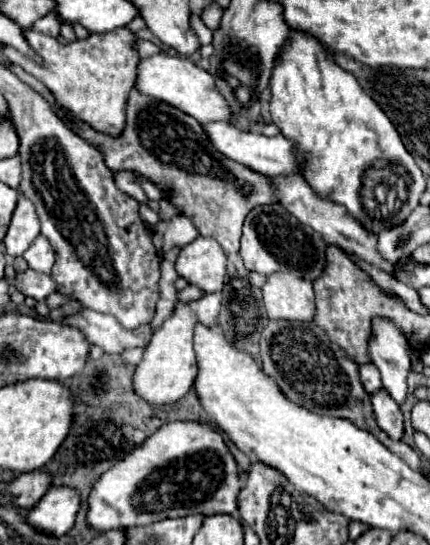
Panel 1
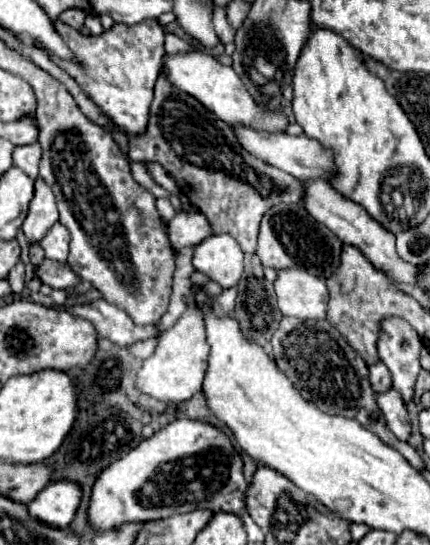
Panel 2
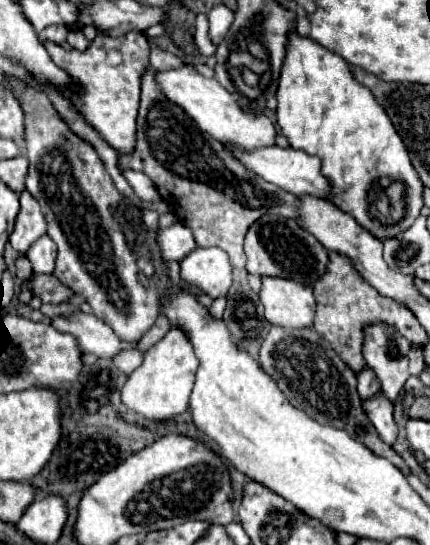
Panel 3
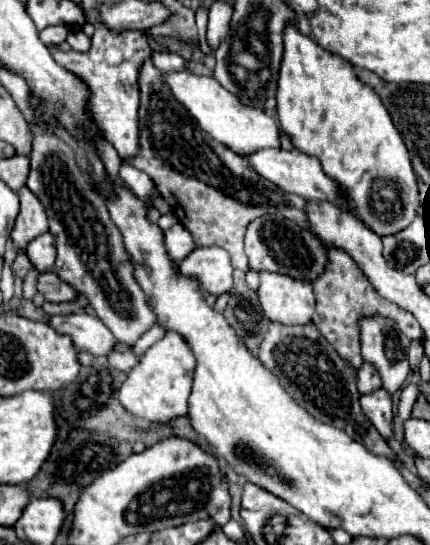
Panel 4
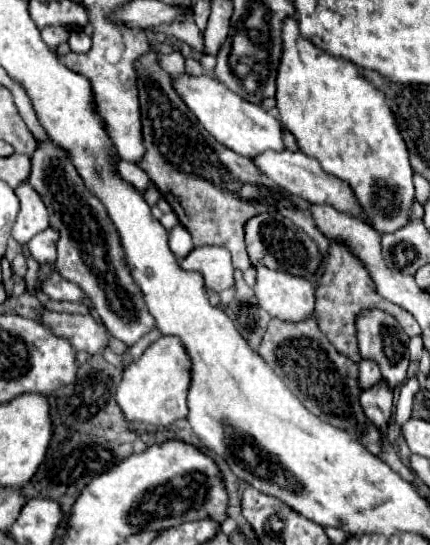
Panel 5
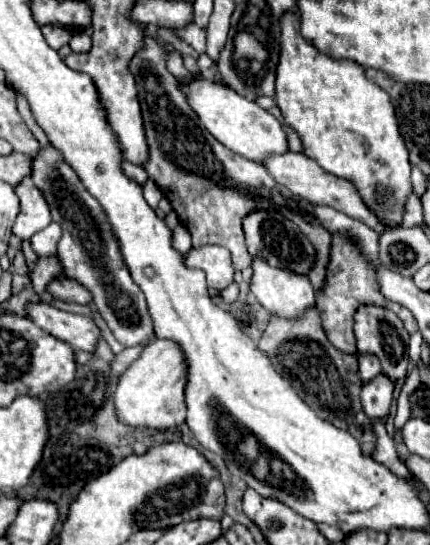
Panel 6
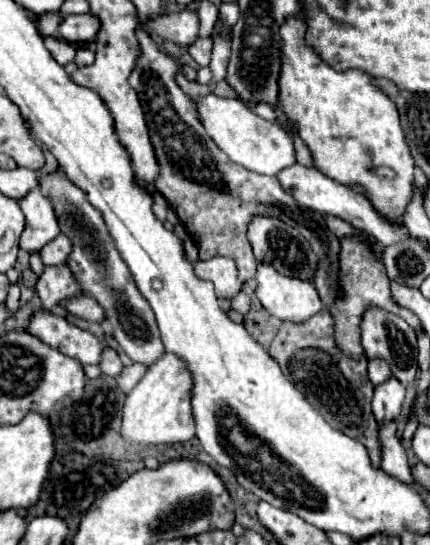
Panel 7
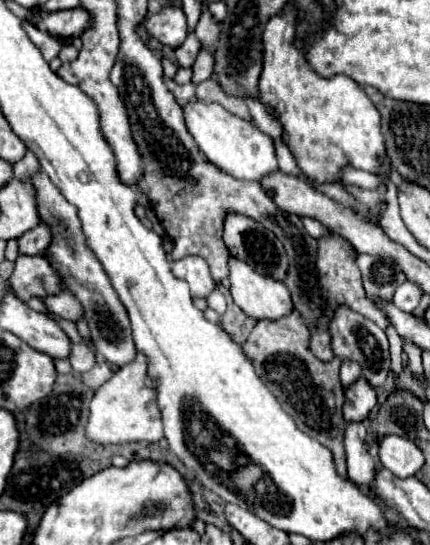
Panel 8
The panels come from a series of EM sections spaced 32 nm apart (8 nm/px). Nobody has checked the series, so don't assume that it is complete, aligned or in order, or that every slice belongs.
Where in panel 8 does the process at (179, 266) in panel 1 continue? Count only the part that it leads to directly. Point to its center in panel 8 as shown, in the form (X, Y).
(195, 271)

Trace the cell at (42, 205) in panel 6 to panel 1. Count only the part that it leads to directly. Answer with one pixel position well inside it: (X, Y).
(25, 227)

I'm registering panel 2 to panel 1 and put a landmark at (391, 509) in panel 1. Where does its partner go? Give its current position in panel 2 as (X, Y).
(396, 514)

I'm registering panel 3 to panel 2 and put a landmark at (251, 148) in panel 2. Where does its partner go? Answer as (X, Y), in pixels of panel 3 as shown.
(236, 160)

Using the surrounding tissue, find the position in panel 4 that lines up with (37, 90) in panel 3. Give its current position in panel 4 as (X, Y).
(37, 90)

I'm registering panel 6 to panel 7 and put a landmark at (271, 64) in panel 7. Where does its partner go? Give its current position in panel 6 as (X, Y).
(268, 53)

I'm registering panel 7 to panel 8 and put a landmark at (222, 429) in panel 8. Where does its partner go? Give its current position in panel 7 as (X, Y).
(254, 428)

